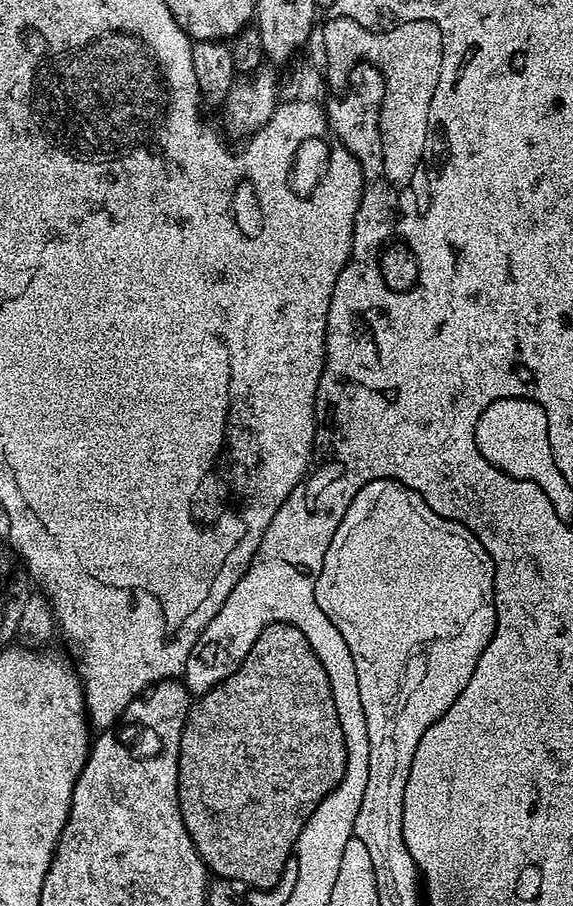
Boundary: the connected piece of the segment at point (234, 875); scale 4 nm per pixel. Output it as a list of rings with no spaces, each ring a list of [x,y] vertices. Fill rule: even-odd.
[[[267,624],[258,634],[254,646],[250,646],[250,654],[244,661],[218,686],[209,688],[202,696],[191,701],[188,717],[180,732],[180,753],[178,754],[178,802],[182,810],[182,822],[202,858],[205,868],[213,877],[224,882],[237,880],[240,884],[249,884],[252,888],[272,888],[280,880],[284,867],[289,867],[296,851],[296,843],[306,826],[306,822],[335,788],[339,786],[348,765],[348,747],[342,730],[342,722],[338,714],[338,706],[334,702],[334,694],[330,686],[330,678],[326,674],[326,666],[314,654],[306,634],[293,624]]]

